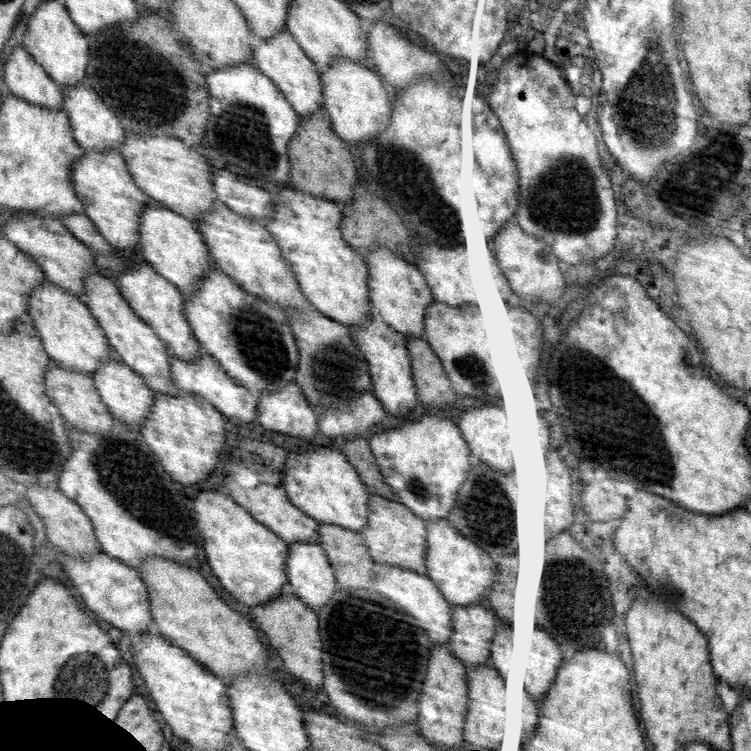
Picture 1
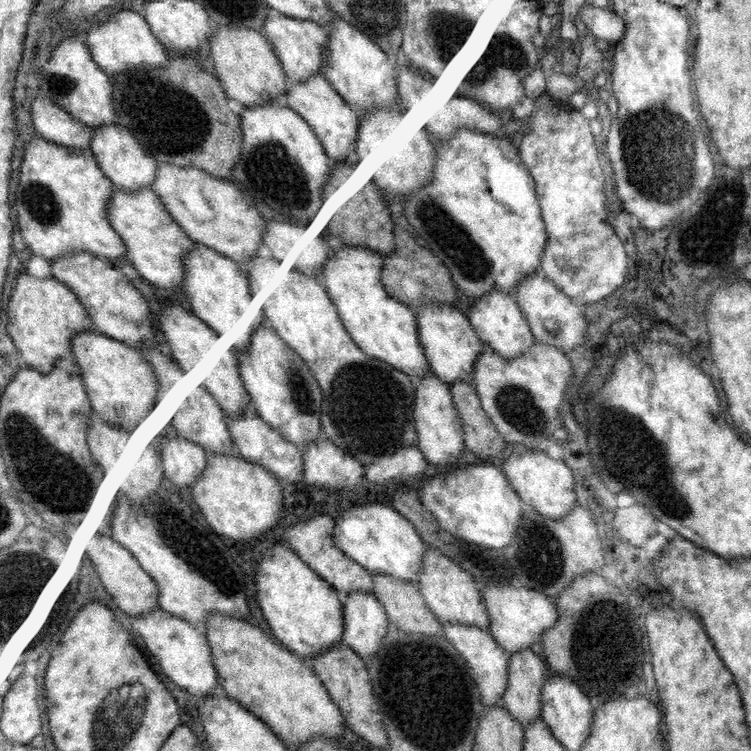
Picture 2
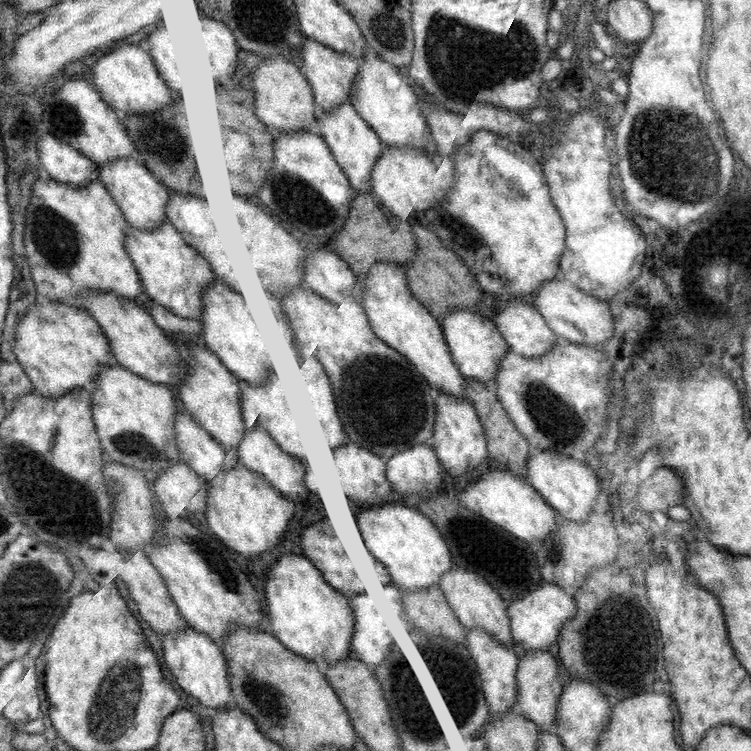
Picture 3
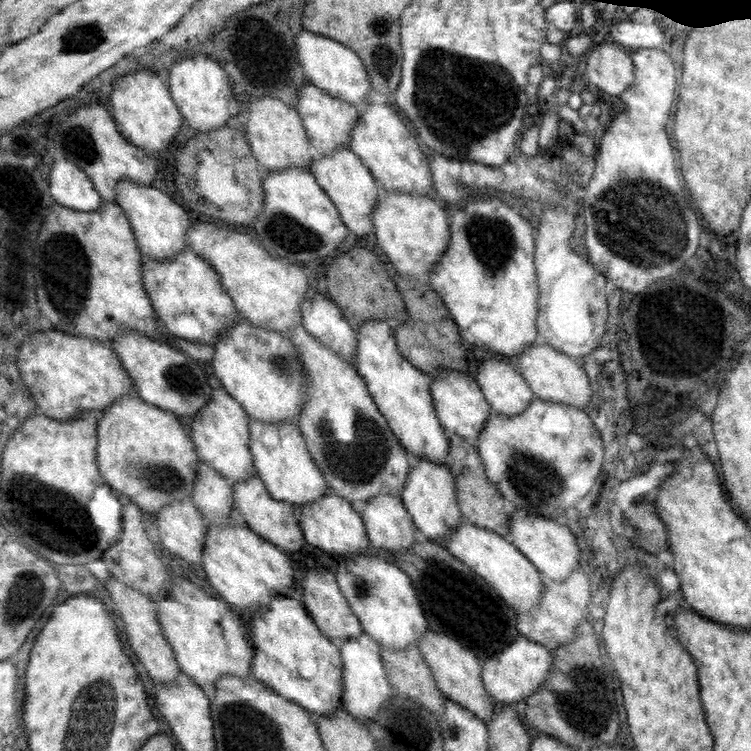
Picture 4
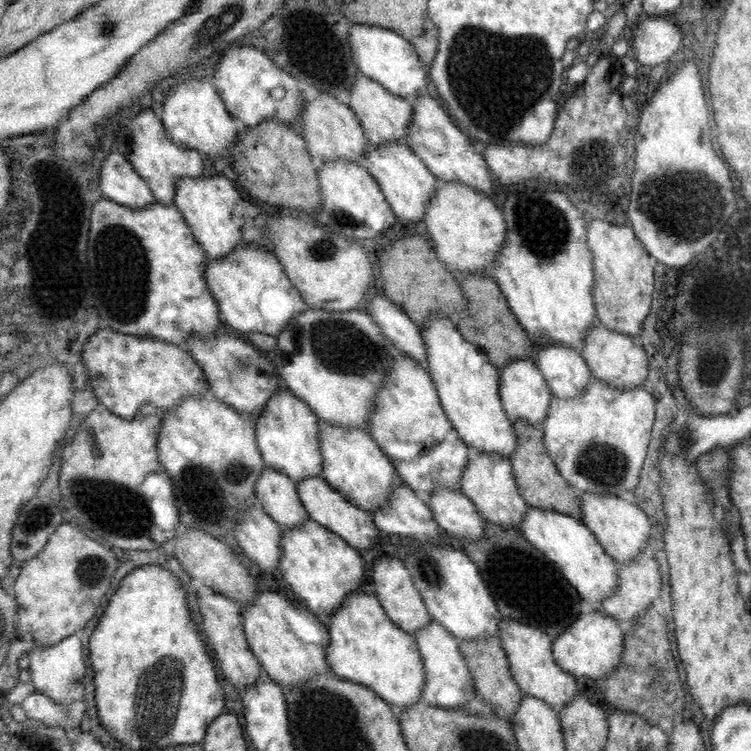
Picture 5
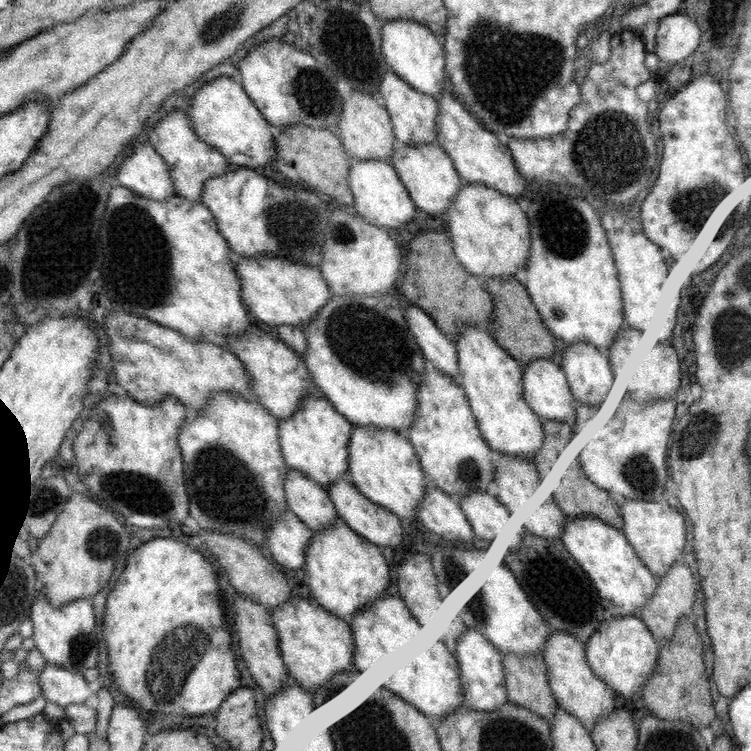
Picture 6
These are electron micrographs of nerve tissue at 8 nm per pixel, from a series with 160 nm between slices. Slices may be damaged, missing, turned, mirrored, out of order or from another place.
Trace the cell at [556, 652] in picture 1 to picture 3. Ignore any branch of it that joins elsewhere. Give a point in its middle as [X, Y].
[583, 713]

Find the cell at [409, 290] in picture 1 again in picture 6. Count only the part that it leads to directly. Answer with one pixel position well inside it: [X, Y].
[548, 394]

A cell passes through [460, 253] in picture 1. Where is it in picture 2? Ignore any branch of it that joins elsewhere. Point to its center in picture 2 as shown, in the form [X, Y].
[498, 322]

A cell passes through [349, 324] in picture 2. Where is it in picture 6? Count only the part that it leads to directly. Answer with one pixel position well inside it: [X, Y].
[492, 379]

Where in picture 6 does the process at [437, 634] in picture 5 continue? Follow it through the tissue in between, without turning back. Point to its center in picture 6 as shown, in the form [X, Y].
[483, 678]

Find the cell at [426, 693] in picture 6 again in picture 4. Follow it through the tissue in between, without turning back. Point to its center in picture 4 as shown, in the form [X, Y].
[293, 657]

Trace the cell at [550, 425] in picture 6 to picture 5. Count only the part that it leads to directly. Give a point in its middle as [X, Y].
[541, 487]

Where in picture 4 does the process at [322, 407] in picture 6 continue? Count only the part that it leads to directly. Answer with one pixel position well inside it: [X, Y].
[222, 434]

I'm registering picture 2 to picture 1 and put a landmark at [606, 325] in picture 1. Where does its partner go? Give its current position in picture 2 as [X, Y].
[613, 354]

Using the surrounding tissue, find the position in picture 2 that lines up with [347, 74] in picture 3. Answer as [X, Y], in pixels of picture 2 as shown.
[336, 65]

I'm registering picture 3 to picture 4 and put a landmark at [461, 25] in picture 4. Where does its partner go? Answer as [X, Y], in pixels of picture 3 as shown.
[471, 0]

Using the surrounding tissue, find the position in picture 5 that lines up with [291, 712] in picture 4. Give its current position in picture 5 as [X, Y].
[353, 689]

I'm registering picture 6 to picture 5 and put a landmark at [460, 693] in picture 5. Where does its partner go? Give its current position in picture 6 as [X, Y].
[482, 688]

